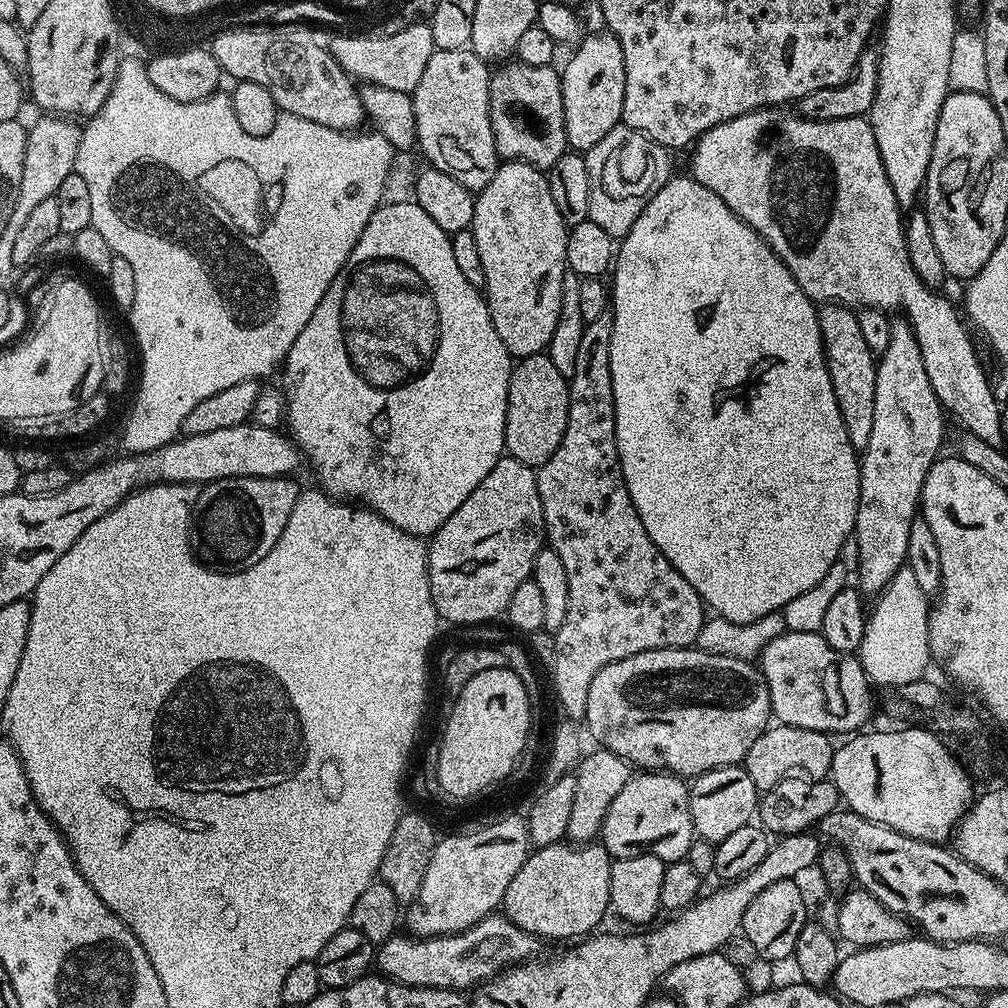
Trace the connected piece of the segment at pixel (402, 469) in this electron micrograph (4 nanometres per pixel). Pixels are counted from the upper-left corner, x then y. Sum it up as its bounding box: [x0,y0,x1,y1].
[282,199,514,538]

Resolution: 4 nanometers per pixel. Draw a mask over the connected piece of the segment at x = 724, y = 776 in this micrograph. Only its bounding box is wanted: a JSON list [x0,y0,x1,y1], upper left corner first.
[688,764,758,845]

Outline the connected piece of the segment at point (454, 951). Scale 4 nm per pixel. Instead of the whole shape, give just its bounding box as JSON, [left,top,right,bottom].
[374,914,537,990]

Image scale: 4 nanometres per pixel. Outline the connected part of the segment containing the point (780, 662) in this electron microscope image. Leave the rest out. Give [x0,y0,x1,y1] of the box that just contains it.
[758,631,874,734]

